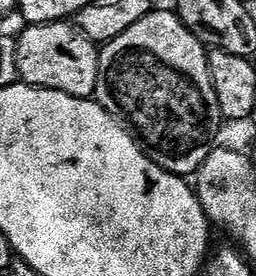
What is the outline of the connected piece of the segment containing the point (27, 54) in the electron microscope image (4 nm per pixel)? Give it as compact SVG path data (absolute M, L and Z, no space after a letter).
M67 20L28 25L16 37L19 80L35 89L62 91L71 97L91 98L96 92L100 49Z

